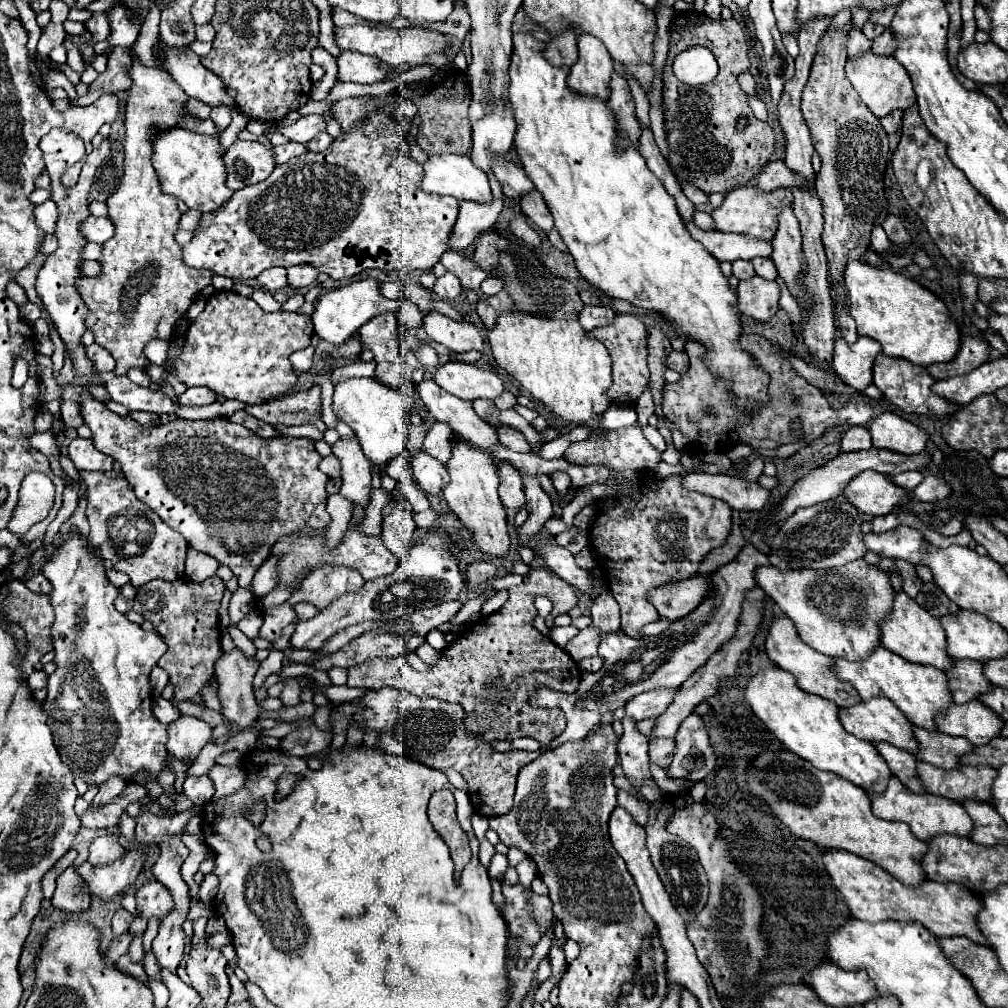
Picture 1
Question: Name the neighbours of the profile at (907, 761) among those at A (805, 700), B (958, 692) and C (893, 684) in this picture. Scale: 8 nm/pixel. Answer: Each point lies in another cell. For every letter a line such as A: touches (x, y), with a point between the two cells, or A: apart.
A: touches (883, 759)
B: apart
C: apart

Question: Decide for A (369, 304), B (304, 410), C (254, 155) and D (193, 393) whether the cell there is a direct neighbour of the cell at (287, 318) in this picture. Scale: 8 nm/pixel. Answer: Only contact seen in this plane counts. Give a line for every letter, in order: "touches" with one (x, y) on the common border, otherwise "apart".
A: touches (312, 323)
B: touches (269, 399)
C: apart
D: touches (203, 386)

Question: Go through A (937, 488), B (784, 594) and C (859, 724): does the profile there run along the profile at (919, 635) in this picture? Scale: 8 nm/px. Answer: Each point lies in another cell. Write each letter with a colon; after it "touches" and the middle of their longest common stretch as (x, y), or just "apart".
A: apart
B: touches (883, 617)
C: apart

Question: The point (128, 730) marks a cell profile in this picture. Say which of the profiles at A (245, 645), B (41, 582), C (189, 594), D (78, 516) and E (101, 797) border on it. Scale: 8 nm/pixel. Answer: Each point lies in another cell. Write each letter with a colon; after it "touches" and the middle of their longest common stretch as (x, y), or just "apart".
A: apart
B: touches (47, 580)
C: touches (165, 644)
D: touches (81, 533)
E: touches (114, 776)

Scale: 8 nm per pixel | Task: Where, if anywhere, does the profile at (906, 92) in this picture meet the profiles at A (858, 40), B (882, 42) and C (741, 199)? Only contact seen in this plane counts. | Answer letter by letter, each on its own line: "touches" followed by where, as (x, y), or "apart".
A: touches (859, 53)
B: touches (880, 55)
C: apart

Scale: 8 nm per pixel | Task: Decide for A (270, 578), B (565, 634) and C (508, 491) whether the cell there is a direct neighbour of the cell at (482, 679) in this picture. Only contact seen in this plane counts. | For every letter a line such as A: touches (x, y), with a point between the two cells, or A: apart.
A: apart
B: touches (555, 643)
C: apart

